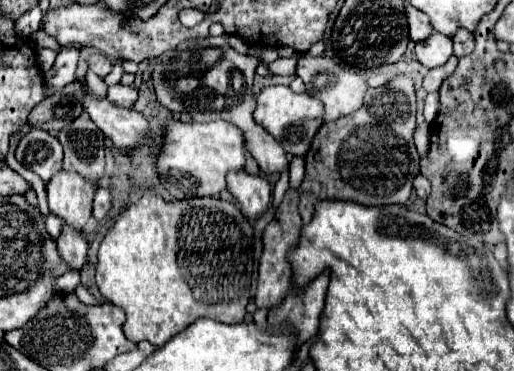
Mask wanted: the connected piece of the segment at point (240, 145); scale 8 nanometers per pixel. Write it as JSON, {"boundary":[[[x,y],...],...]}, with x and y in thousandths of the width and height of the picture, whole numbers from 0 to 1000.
{"boundary":[[[329,326],[317,407],[305,429],[305,466],[313,493],[340,536],[368,531],[426,531],[442,509],[442,466],[477,456],[481,418],[477,364],[442,326],[356,332]]]}

